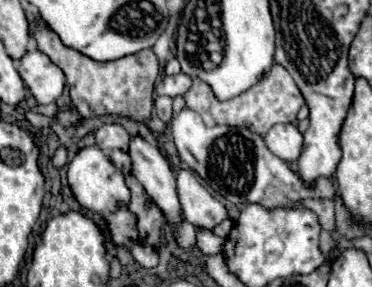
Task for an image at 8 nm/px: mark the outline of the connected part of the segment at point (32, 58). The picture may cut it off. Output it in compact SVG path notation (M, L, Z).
M32 47L18 61L18 71L38 103L46 105L62 95L62 89L66 85L64 73L38 49Z

